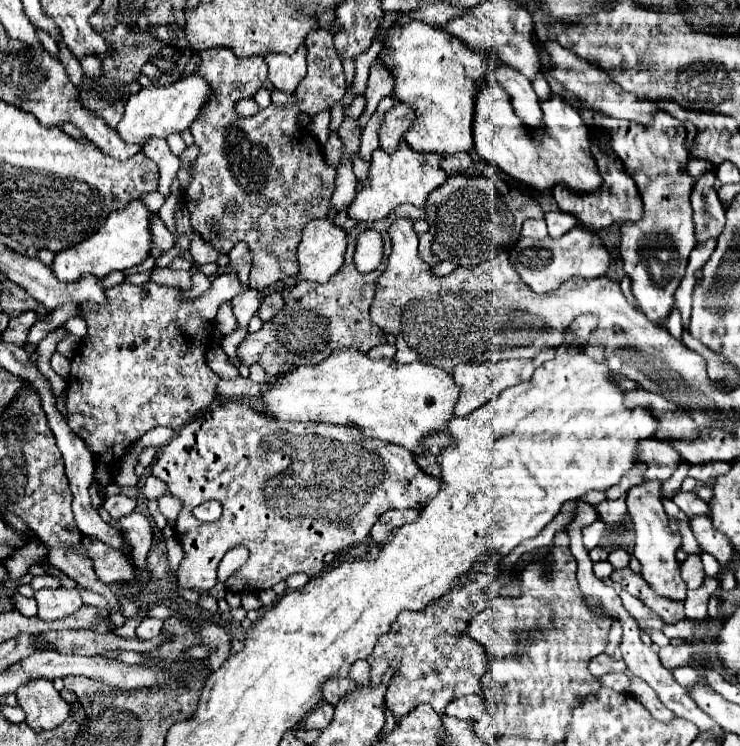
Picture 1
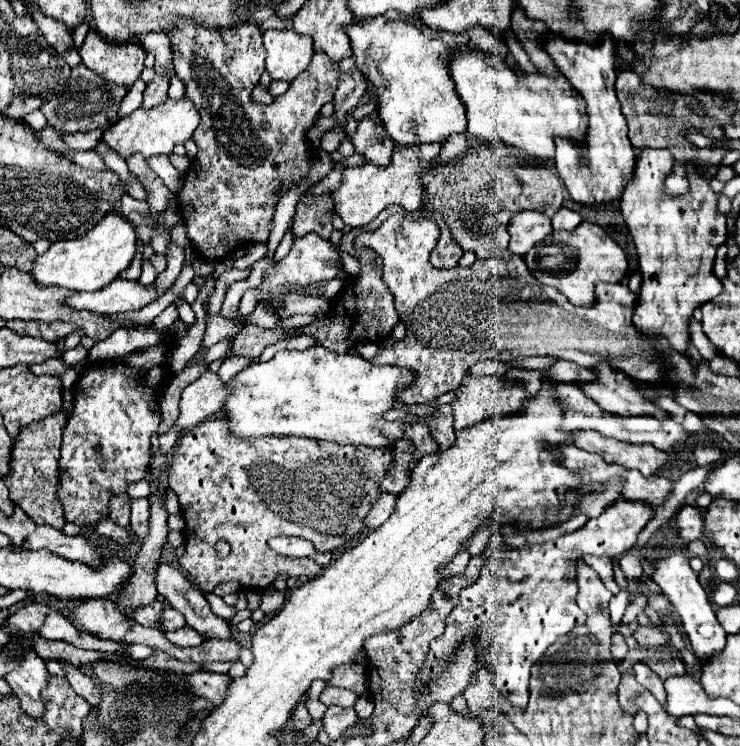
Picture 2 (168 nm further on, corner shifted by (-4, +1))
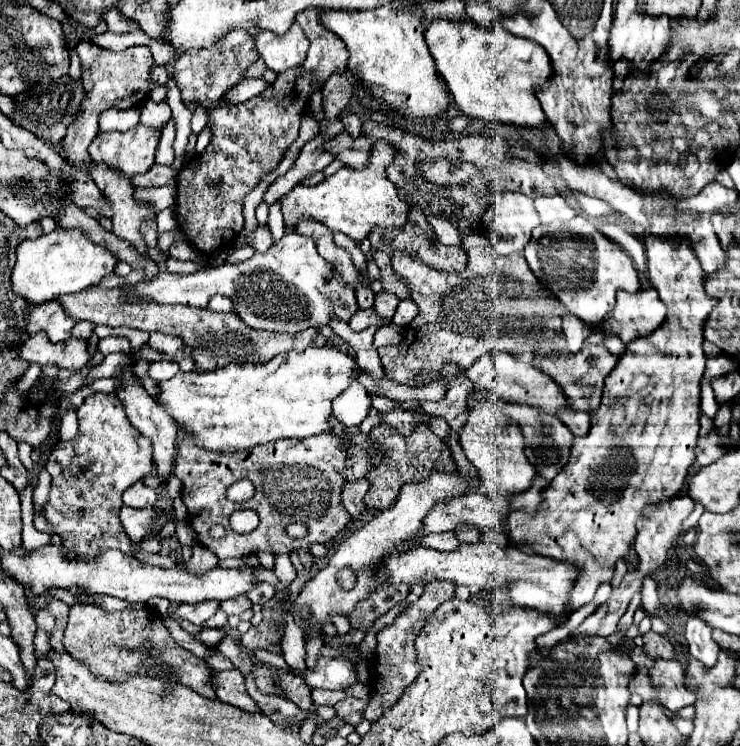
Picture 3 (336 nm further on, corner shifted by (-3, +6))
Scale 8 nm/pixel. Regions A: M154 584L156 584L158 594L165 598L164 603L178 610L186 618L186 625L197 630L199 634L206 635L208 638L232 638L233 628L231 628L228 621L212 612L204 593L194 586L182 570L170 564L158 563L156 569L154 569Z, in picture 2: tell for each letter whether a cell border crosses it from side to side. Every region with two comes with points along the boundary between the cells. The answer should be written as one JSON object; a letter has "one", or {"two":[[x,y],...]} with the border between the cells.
{"A":"one"}

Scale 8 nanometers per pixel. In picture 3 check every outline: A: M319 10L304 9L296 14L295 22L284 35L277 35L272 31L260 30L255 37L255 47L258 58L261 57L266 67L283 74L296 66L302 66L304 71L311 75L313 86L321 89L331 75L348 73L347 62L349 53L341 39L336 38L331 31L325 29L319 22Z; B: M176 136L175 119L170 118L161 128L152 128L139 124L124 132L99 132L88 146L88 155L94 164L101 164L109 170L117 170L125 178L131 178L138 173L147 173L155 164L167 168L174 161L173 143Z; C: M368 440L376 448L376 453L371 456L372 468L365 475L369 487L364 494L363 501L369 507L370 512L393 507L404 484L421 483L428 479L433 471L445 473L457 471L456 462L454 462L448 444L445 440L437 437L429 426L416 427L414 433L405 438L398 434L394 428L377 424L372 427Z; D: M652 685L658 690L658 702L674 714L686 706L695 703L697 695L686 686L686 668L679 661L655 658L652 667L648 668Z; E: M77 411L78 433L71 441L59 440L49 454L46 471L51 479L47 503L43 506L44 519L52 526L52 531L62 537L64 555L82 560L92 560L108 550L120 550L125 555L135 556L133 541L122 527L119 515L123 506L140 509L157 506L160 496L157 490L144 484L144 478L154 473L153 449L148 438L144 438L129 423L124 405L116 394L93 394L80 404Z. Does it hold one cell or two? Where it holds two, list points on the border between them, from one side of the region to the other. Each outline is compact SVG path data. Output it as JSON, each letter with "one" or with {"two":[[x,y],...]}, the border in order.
{"A":{"two":[[295,22],[309,43],[306,56],[301,65]]},"B":{"two":[[160,129],[159,141],[154,154],[155,163]]},"C":"one","D":"one","E":{"two":[[142,480],[134,482],[121,495],[123,505]]}}

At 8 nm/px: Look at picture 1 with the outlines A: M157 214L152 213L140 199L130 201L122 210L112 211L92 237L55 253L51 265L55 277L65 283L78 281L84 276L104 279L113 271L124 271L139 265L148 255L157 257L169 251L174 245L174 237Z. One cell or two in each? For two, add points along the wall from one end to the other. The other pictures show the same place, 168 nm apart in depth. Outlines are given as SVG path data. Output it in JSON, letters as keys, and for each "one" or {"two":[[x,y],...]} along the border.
{"A":{"two":[[152,213],[150,222],[150,254]]}}

